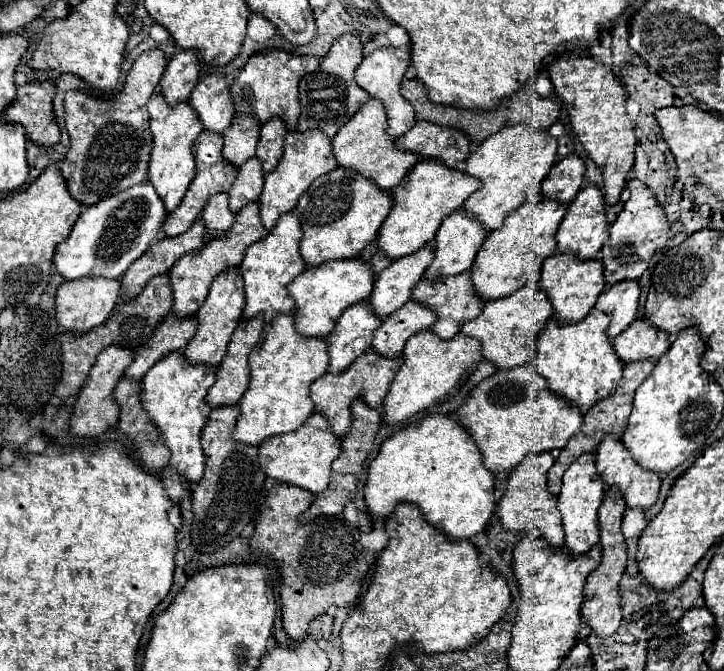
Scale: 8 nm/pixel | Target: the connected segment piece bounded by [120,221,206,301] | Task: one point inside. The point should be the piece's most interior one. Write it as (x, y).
(163, 254)

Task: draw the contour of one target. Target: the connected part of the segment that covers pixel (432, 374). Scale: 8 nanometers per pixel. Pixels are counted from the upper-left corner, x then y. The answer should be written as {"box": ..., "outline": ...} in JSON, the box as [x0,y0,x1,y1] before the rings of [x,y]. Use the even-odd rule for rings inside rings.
{"box":[382,329,482,427],"outline":[[[430,329],[410,337],[406,341],[402,357],[404,365],[396,373],[396,379],[392,381],[390,391],[382,403],[382,423],[388,427],[402,423],[446,399],[456,389],[456,385],[460,387],[464,381],[468,381],[470,371],[474,371],[482,361],[480,341],[462,333],[458,333],[450,341],[442,341],[440,337],[432,335]]]}

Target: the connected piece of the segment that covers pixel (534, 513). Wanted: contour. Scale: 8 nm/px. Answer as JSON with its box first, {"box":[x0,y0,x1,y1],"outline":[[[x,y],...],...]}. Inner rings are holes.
{"box":[498,453,564,549],"outline":[[[536,453],[528,455],[520,465],[510,473],[506,491],[498,503],[498,521],[506,531],[516,533],[528,533],[528,535],[540,535],[552,549],[562,549],[564,545],[564,529],[562,519],[556,509],[556,497],[546,491],[546,473],[554,463],[552,453]]]}

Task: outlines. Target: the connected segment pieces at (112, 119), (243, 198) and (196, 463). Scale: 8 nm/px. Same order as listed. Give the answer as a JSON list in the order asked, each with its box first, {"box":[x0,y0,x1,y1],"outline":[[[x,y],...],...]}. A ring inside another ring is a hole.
[{"box":[60,49,166,207],"outline":[[[160,49],[144,51],[132,65],[126,85],[114,101],[102,101],[80,91],[68,91],[64,95],[64,125],[72,145],[64,163],[60,163],[60,171],[70,195],[84,207],[146,181],[152,145],[146,103],[154,95],[166,63]]]},{"box":[228,157,264,213],"outline":[[[256,157],[248,159],[238,169],[238,175],[236,175],[236,179],[228,191],[230,211],[238,213],[250,201],[258,201],[258,197],[262,193],[262,185],[264,185],[264,173],[262,173],[260,161]]]},{"box":[140,351,216,483],"outline":[[[176,351],[170,353],[170,357],[158,361],[142,379],[142,393],[140,393],[142,409],[144,413],[148,413],[148,419],[160,431],[164,447],[168,447],[172,455],[170,467],[188,483],[198,483],[204,477],[204,451],[200,445],[200,433],[212,411],[212,407],[204,401],[204,397],[216,379],[214,373],[216,367],[188,365],[182,353]],[[180,465],[186,467],[184,473],[176,469]]]}]

